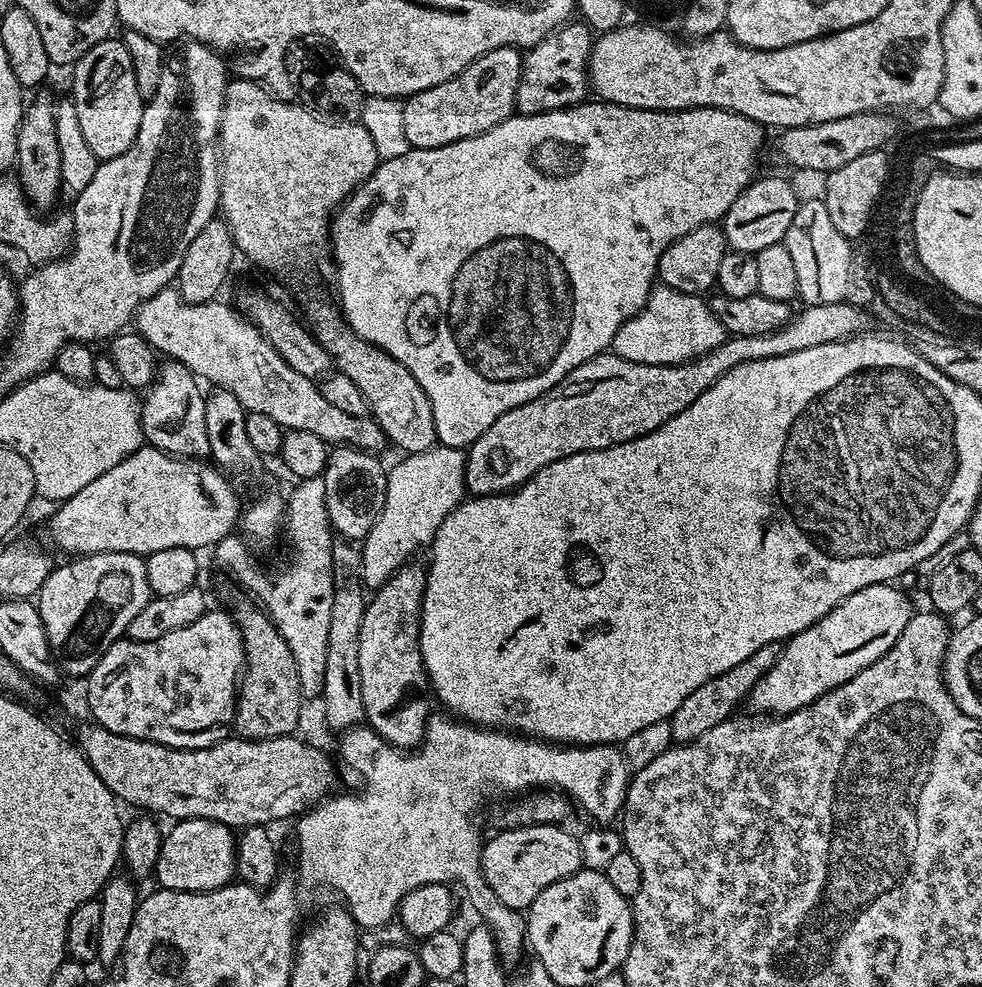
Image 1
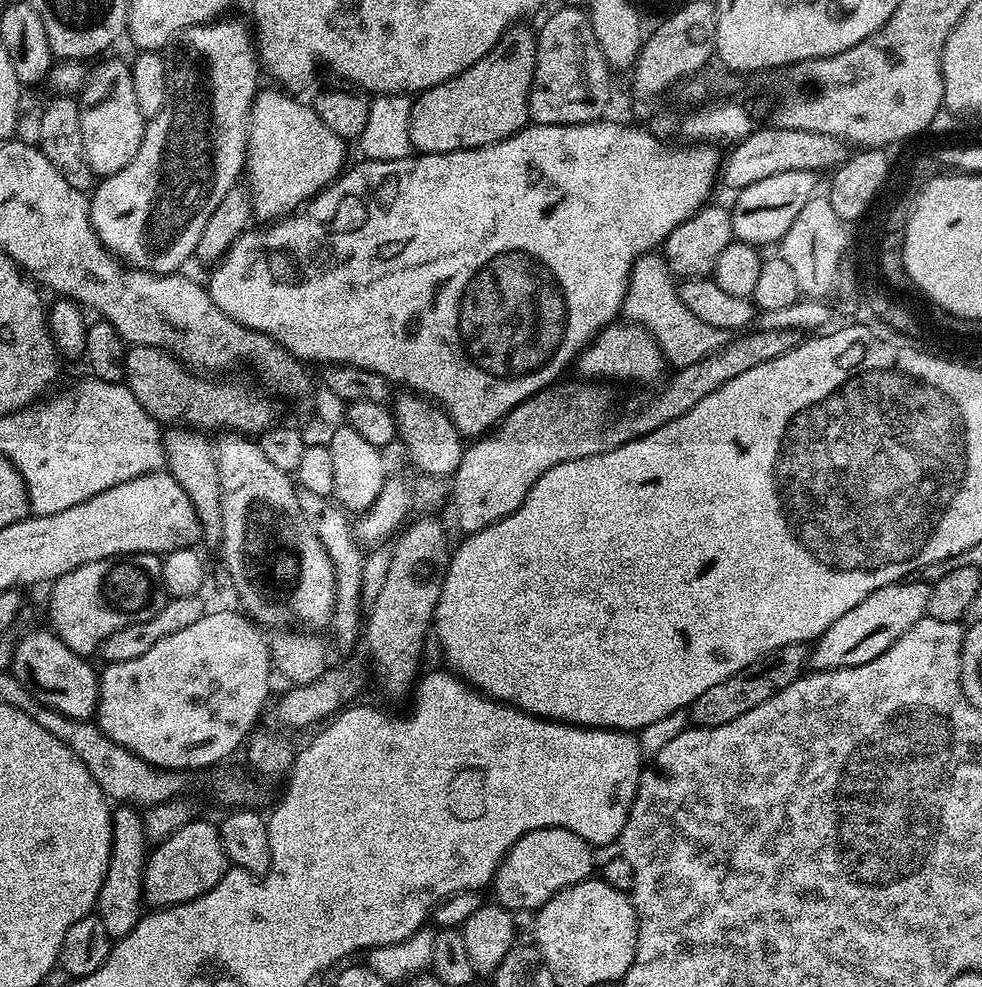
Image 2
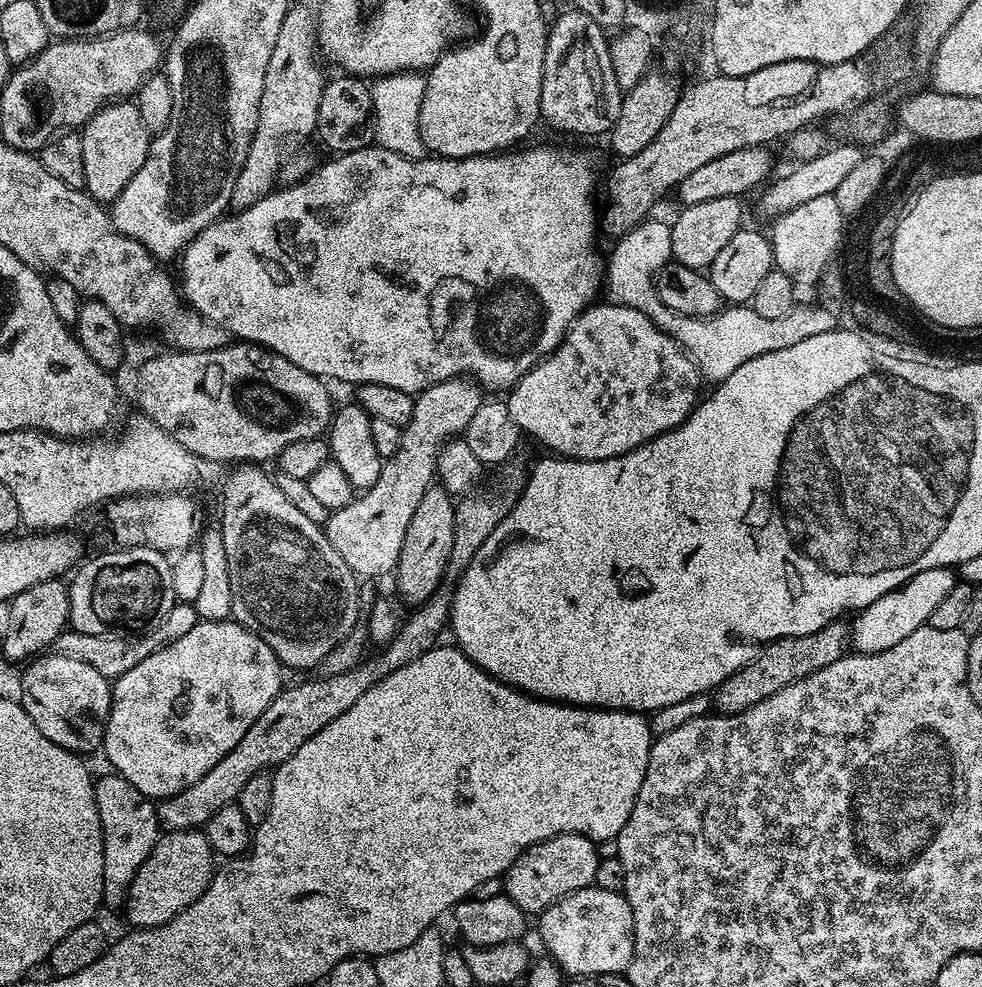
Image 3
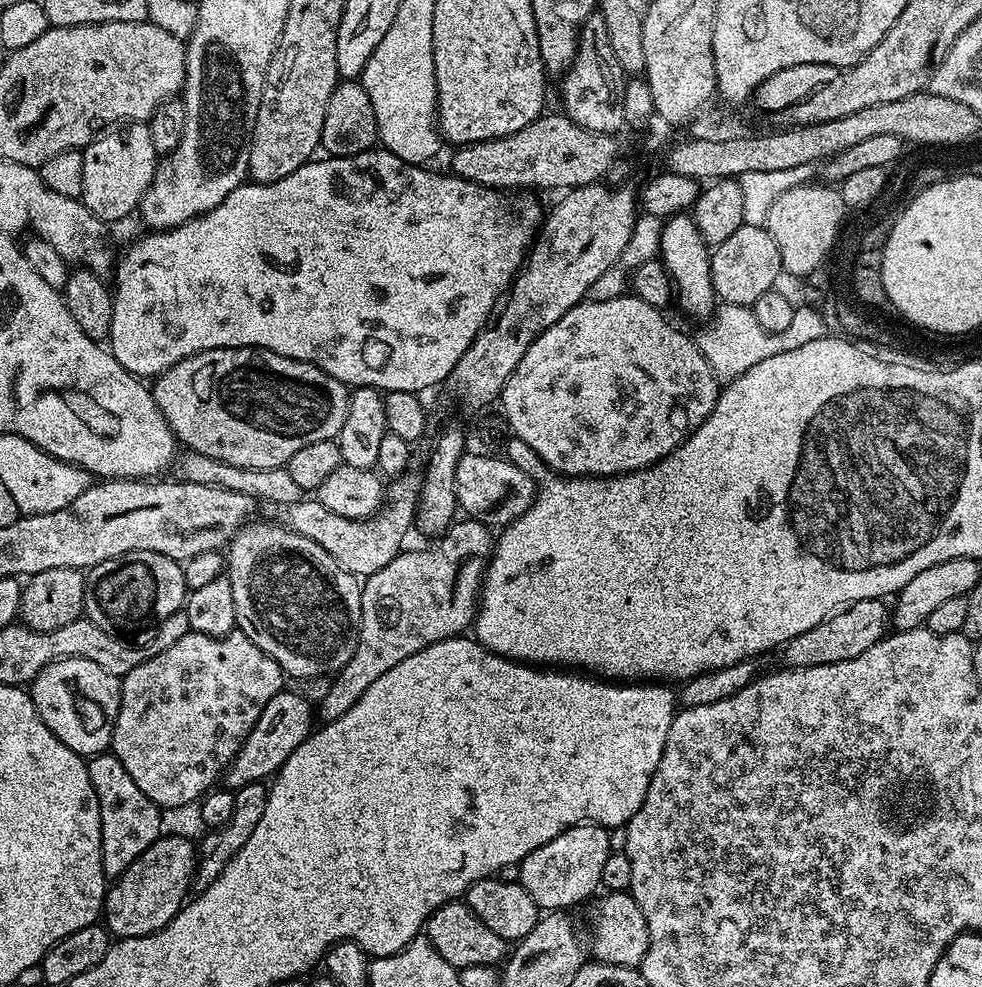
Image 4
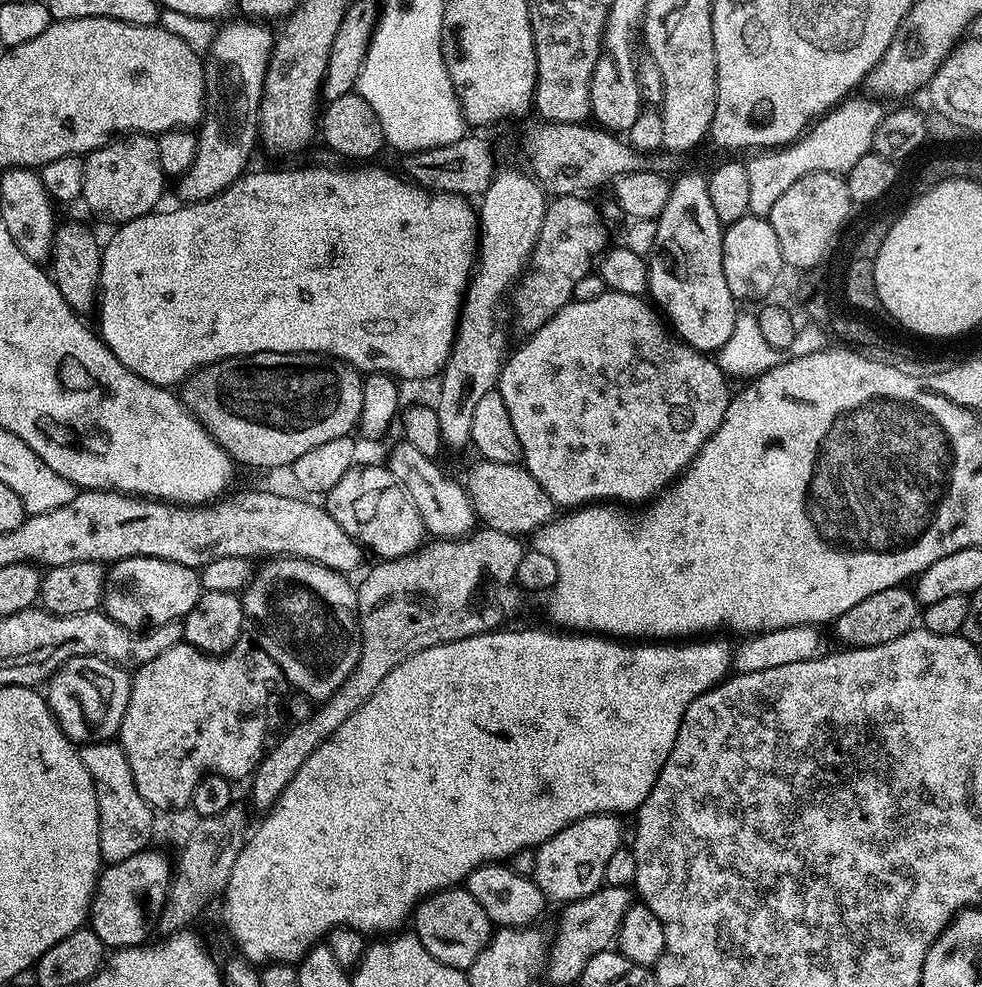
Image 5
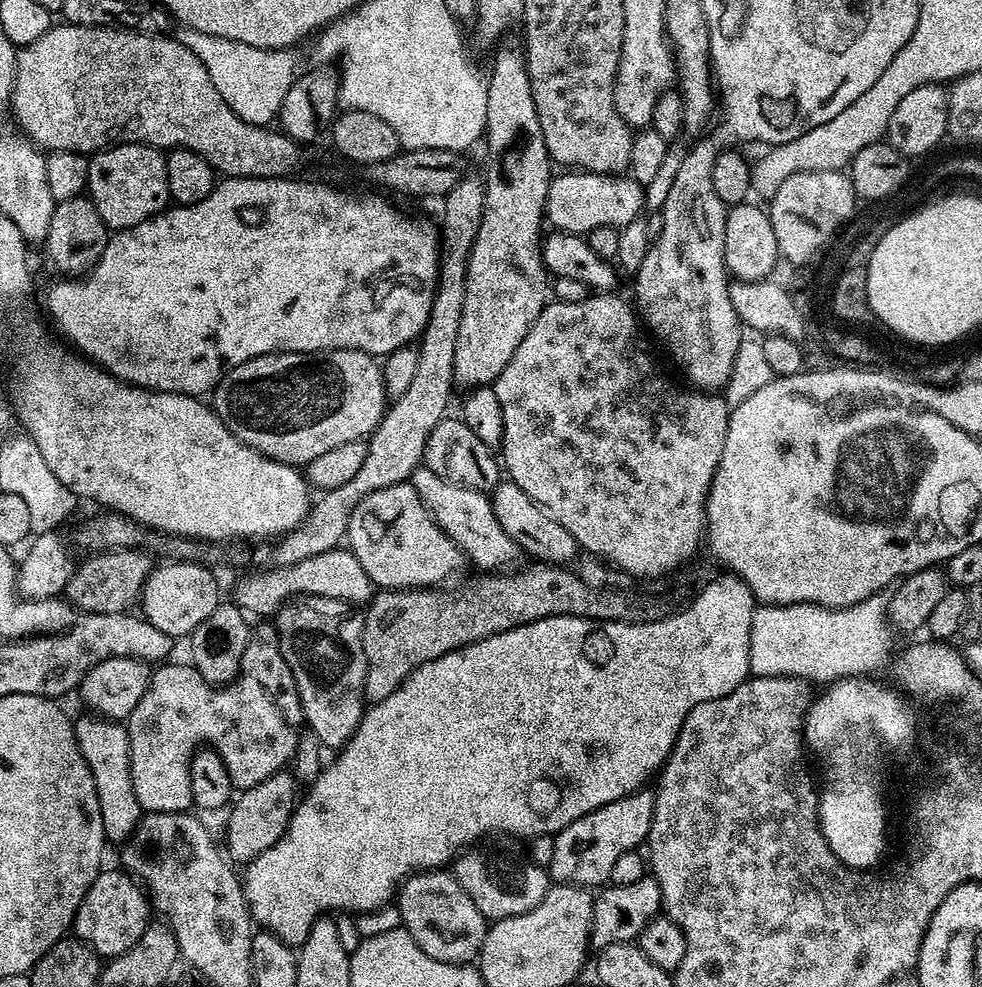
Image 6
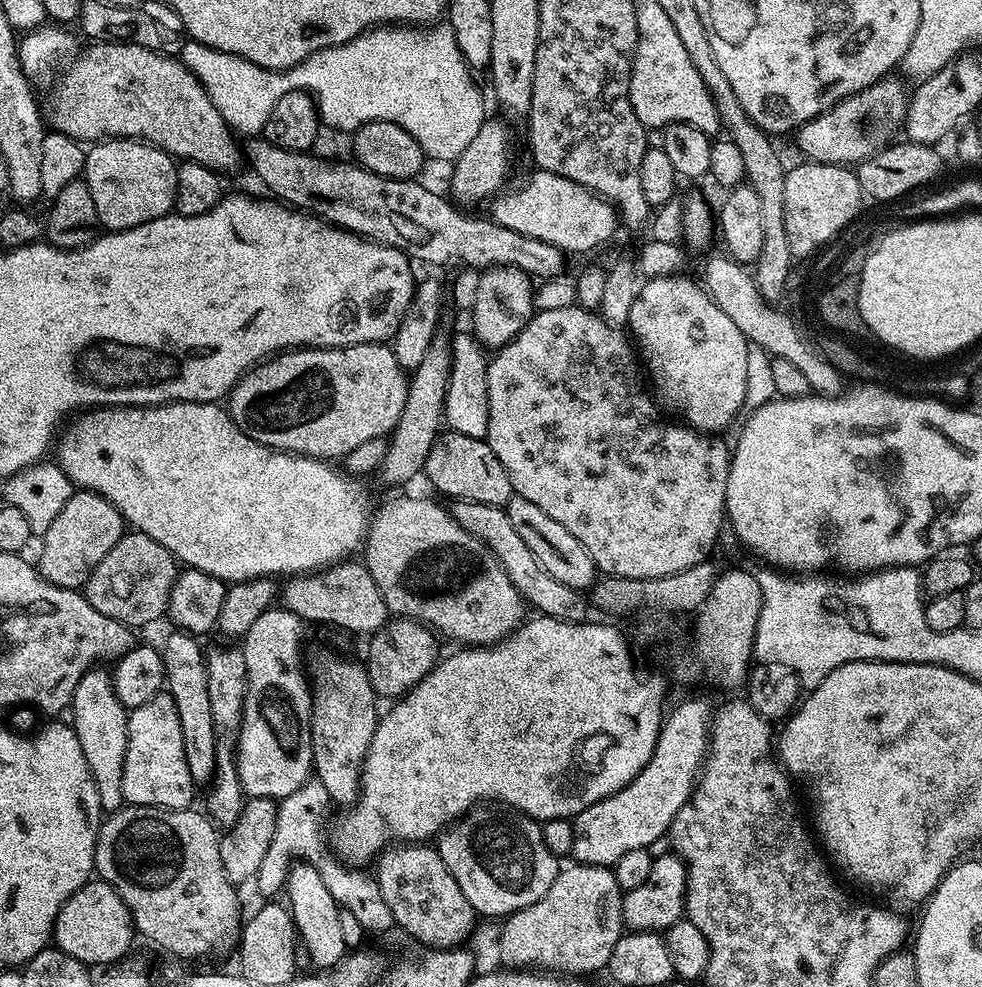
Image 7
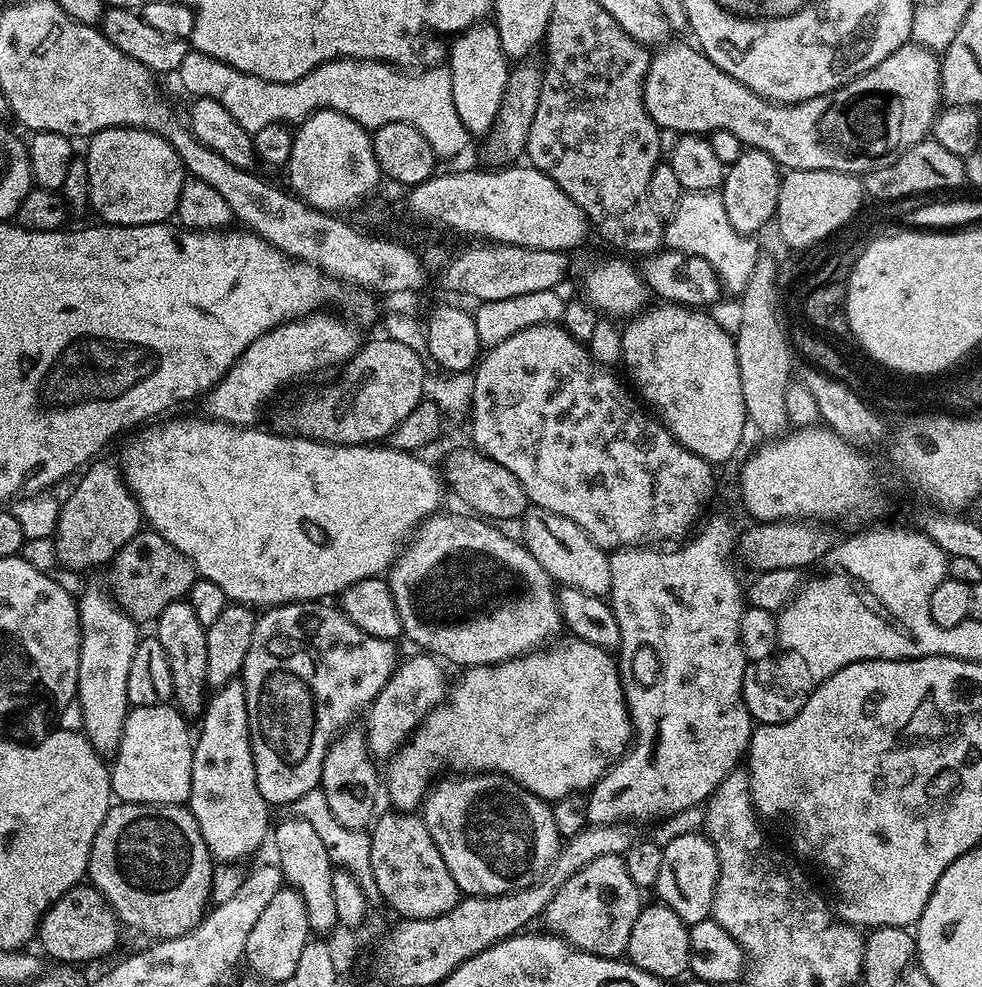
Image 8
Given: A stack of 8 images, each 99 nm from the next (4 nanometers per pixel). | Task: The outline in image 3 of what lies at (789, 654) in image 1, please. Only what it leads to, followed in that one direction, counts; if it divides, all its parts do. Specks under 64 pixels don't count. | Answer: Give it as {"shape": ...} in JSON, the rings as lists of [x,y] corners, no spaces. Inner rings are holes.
{"shape":[[[931,568],[922,570],[922,574],[914,574],[900,588],[882,594],[870,606],[859,609],[856,622],[850,626],[850,644],[857,653],[881,652],[890,650],[890,646],[898,646],[902,638],[910,638],[914,630],[927,625],[930,614],[938,610],[938,605],[954,590],[958,576],[952,568]]]}

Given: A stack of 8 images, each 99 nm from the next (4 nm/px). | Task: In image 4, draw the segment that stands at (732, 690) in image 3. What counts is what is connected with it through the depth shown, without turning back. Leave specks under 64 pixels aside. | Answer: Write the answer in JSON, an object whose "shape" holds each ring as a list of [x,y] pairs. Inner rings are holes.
{"shape":[[[883,599],[855,600],[843,608],[827,616],[814,630],[806,630],[806,634],[798,634],[783,645],[785,665],[788,668],[809,668],[810,666],[826,666],[846,662],[850,658],[858,658],[870,646],[883,640],[890,628],[890,608]]]}

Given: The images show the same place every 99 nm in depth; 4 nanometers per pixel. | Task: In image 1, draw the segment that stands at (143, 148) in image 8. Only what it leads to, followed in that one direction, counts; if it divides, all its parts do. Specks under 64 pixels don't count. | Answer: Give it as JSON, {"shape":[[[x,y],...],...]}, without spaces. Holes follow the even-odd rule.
{"shape":[[[109,38],[98,42],[98,46],[82,54],[71,72],[70,98],[74,102],[74,110],[78,110],[78,122],[90,150],[94,150],[101,162],[126,154],[138,138],[138,126],[142,126],[146,101],[138,94],[130,50],[126,50],[123,39]]]}

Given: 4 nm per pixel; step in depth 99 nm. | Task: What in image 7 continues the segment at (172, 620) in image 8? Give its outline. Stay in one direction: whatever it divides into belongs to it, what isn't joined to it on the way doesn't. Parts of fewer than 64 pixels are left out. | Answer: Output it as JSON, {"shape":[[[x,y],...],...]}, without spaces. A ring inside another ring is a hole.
{"shape":[[[172,630],[162,643],[166,691],[178,706],[178,722],[182,722],[182,750],[186,750],[186,770],[190,770],[193,785],[207,785],[216,767],[218,733],[214,714],[210,714],[210,694],[206,690],[205,649],[191,632]]]}

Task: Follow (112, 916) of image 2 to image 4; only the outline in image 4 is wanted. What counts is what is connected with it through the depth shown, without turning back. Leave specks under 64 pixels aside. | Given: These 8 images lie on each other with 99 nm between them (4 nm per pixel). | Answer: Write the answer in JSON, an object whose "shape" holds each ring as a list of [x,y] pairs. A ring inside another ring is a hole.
{"shape":[[[101,754],[87,761],[90,782],[94,786],[94,794],[98,794],[100,807],[100,829],[102,830],[102,866],[105,877],[115,878],[159,840],[162,835],[160,816],[162,810],[134,783],[134,778],[126,771],[126,766],[118,762],[111,754]]]}

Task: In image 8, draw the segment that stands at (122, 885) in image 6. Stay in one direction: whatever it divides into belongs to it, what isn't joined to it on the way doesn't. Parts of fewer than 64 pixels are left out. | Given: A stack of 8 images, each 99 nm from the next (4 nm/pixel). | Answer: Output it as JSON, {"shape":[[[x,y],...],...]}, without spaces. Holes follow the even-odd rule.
{"shape":[[[81,882],[70,889],[54,906],[50,906],[48,913],[41,918],[38,929],[38,944],[44,947],[45,957],[53,956],[61,960],[64,966],[80,966],[87,960],[100,960],[108,956],[116,948],[120,940],[122,925],[116,916],[116,911],[109,906],[99,888]]]}

